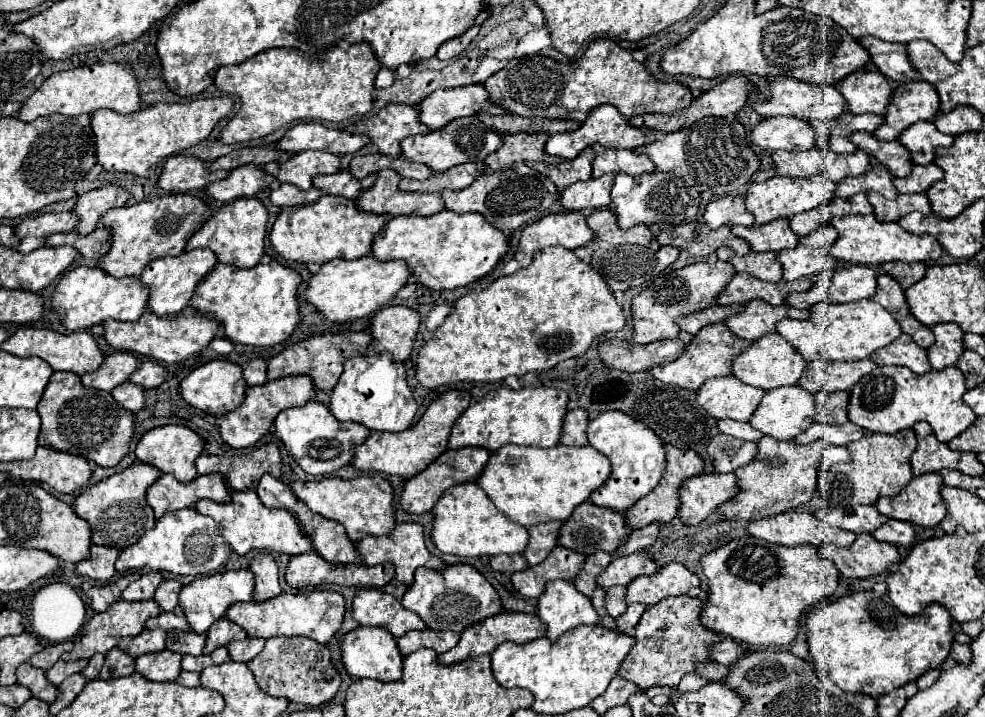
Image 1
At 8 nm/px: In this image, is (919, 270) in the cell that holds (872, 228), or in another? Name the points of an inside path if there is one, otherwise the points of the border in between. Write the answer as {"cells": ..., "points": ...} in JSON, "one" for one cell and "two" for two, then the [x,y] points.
{"cells":"two","points":[[879,268],[880,264],[893,261],[904,261],[909,263],[925,262]]}

